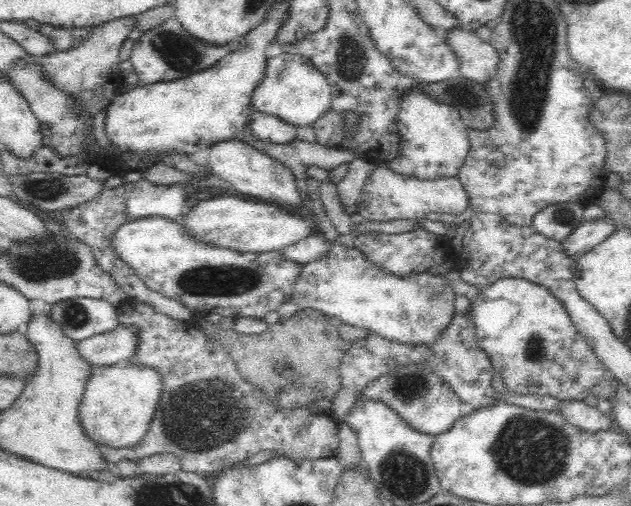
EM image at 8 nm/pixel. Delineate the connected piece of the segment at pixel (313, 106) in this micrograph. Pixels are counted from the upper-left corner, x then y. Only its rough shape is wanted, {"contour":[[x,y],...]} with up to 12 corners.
{"contour":[[270,53],[252,112],[314,127],[332,105],[305,57]]}

